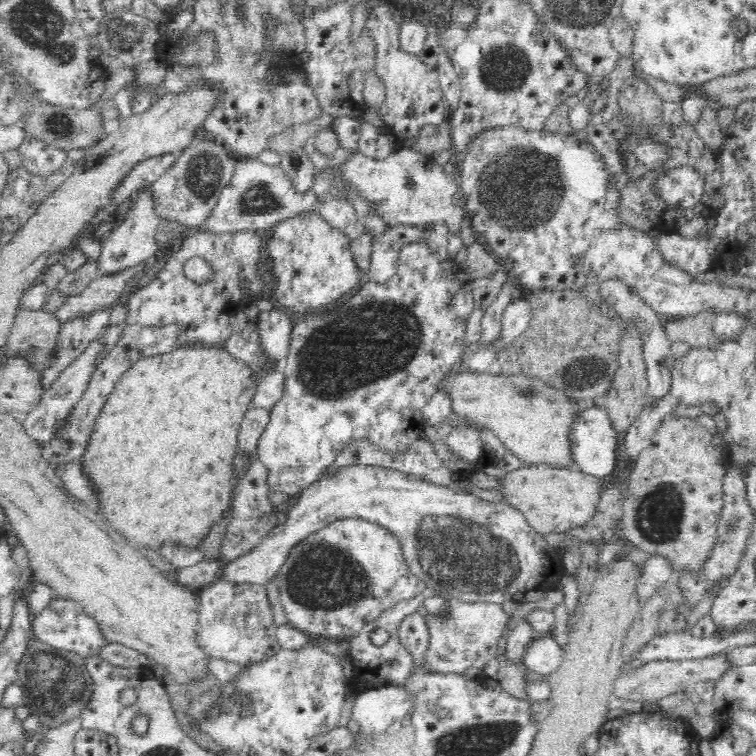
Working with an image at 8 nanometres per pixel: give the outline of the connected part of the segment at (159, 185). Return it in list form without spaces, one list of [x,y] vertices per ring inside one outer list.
[[[205,134],[197,137],[186,151],[178,154],[178,163],[148,187],[156,217],[160,221],[184,224],[184,230],[202,228],[214,215],[222,192],[230,185],[236,161],[236,156],[222,142]]]

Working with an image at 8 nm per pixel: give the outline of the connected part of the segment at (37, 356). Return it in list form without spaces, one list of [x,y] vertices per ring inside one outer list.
[[[22,304],[15,310],[7,347],[23,354],[40,370],[54,346],[60,326],[53,316],[42,309],[31,309]]]

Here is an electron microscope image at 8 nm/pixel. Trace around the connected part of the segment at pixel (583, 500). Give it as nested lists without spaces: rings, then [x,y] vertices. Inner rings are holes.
[[[546,464],[523,465],[520,469],[506,474],[497,491],[503,495],[514,508],[521,510],[530,525],[544,535],[544,524],[548,514],[548,524],[568,520],[576,528],[592,522],[598,514],[600,493],[605,481],[597,476],[590,476],[584,472],[572,472],[570,468],[549,466]]]

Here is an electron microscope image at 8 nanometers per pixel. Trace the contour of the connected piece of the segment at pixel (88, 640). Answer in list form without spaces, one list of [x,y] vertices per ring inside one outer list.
[[[54,597],[46,606],[42,614],[33,617],[34,637],[40,643],[45,643],[51,649],[59,652],[74,653],[83,660],[100,656],[106,646],[110,644],[103,636],[102,630],[96,620],[93,620],[82,607],[73,600]]]

